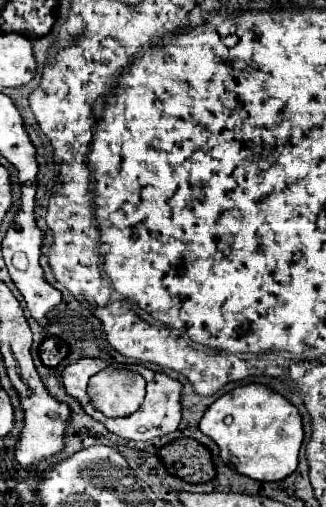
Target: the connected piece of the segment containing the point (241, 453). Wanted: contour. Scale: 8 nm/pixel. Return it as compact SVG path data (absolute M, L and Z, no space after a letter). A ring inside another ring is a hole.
M257 382L239 386L217 398L203 414L199 428L219 444L225 464L233 466L245 476L251 476L253 480L269 482L283 480L285 476L295 472L299 450L305 438L299 410L273 388ZM229 414L233 416L233 424L227 426L223 420Z

